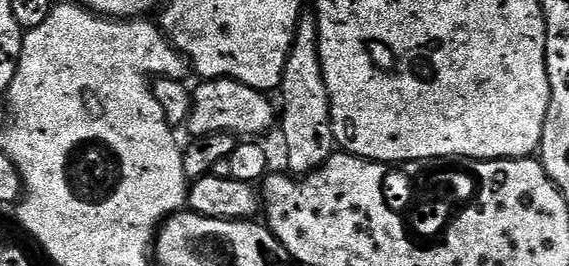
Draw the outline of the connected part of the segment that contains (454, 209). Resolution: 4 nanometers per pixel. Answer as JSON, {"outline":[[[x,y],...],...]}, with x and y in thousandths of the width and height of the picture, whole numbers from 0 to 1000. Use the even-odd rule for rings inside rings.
{"outline":[[[673,613],[673,680],[666,680],[666,726],[673,726],[673,771],[687,786],[705,820],[722,816],[780,816],[791,823],[807,816],[828,786],[831,748],[842,729],[842,654],[835,632],[821,635],[821,665],[807,635],[784,635],[784,617],[772,613],[763,624],[764,650],[750,665],[750,680],[722,680],[724,624],[715,613],[696,628],[687,613]]]}

